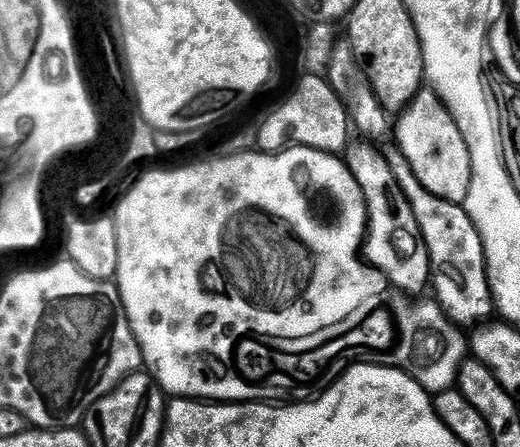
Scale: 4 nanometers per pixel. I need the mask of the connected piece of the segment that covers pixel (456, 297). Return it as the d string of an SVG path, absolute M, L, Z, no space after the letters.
M398 147L387 150L386 158L394 179L398 179L398 187L402 187L402 195L406 195L414 211L414 219L418 219L420 234L428 248L430 285L433 290L436 288L435 300L456 326L476 327L487 322L487 317L494 313L494 298L488 282L488 264L484 258L484 244L478 235L478 227L474 227L463 205L438 199L438 195L426 191L426 187L418 183L414 167L410 167L406 155L402 155Z

